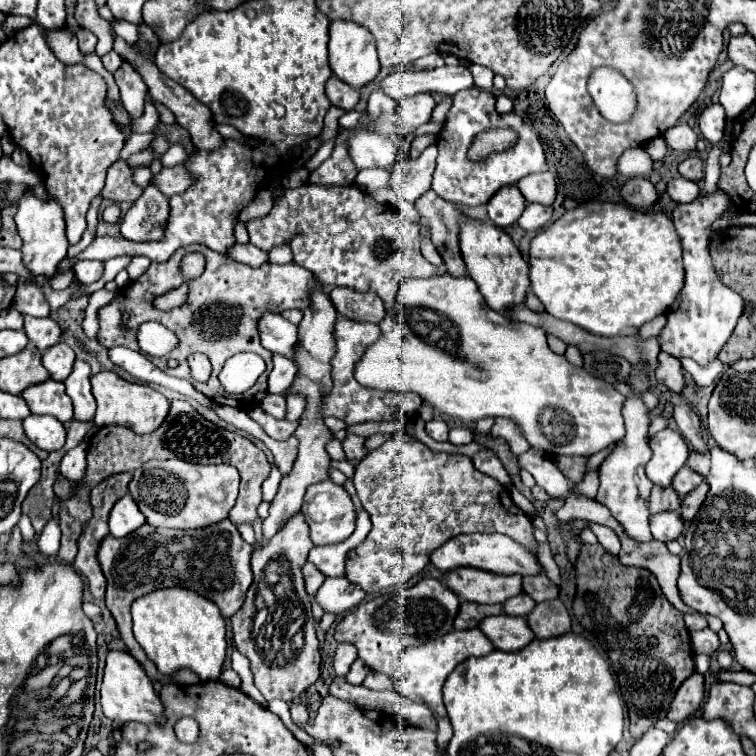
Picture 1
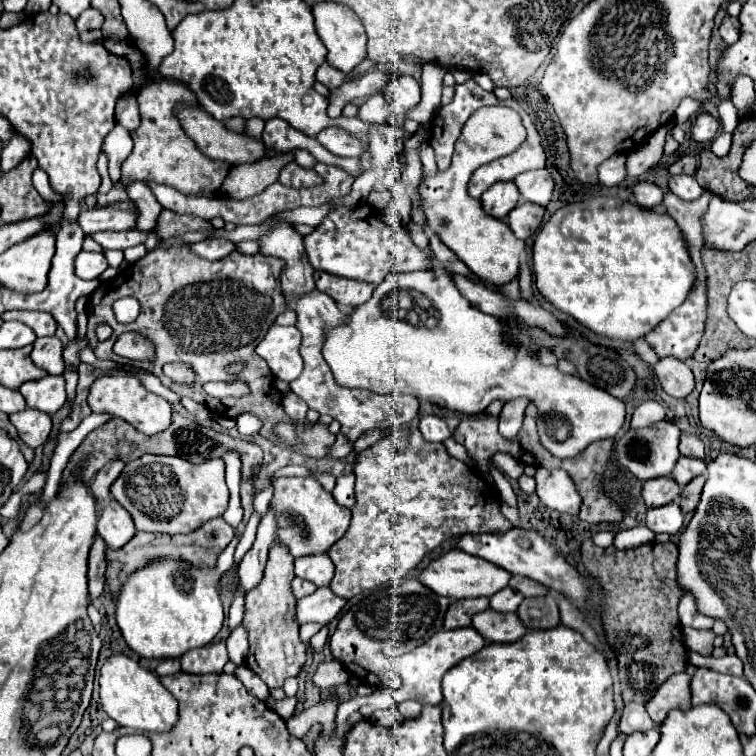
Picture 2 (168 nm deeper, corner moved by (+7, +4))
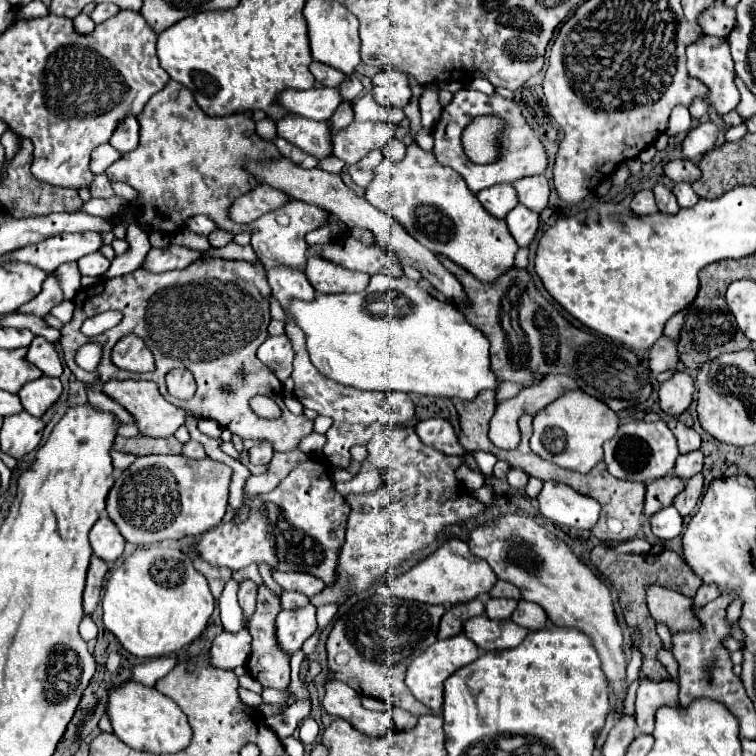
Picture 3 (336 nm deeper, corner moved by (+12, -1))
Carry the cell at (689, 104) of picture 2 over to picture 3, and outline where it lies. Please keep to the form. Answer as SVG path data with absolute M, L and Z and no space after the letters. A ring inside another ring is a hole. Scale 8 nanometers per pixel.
M702 35L698 41L690 43L686 47L686 69L688 69L690 77L698 79L700 83L704 83L708 87L708 97L696 97L688 108L693 119L700 119L707 114L710 105L720 115L736 109L736 105L740 101L740 93L738 93L738 89L734 85L736 71L734 71L734 63L732 63L730 47L728 47L726 39L712 37L712 35Z

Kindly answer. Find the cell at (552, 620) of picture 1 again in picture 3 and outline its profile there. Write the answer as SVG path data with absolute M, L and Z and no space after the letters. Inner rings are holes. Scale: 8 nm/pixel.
M518 601L518 607L512 613L512 621L528 631L536 631L536 629L546 627L548 617L546 617L544 609L540 609L540 605L530 603L530 601Z

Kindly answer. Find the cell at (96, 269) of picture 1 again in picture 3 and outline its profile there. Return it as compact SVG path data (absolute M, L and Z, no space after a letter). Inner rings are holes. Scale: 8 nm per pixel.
M96 251L96 253L88 253L88 255L80 257L78 265L80 265L80 273L82 273L82 275L102 277L102 275L108 271L110 261L108 261L100 251Z

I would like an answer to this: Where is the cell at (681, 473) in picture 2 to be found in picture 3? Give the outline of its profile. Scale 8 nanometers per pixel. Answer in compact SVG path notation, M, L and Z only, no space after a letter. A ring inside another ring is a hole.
M690 451L690 453L684 453L676 459L676 467L674 467L674 473L678 477L684 477L684 479L690 479L692 475L700 473L702 471L702 465L704 465L704 455L702 451Z

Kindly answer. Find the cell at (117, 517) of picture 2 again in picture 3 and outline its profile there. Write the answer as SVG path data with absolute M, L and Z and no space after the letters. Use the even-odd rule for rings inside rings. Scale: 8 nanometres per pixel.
M104 513L90 529L90 547L94 555L112 565L122 555L124 545L126 545L124 537L120 537L120 531L112 525L110 517Z

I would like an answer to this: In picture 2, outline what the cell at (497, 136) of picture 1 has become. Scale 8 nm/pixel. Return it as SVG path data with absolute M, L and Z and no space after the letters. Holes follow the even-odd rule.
M505 106L481 108L465 122L449 170L435 172L419 184L421 210L427 216L429 230L437 232L445 246L449 246L477 278L497 288L517 278L519 256L525 244L513 236L511 228L505 222L483 212L479 200L467 194L467 182L479 166L511 154L523 144L523 140L525 128L515 110Z

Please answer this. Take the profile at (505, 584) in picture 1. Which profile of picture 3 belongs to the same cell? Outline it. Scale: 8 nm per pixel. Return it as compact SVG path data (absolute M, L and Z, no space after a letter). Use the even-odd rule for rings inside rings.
M450 537L444 541L434 553L430 553L426 559L416 563L410 571L392 577L386 577L388 589L394 597L406 599L406 601L418 601L418 603L428 603L428 605L444 605L452 607L458 603L468 603L474 597L488 593L492 585L496 583L496 575L492 573L490 565L472 555L468 549L468 543Z

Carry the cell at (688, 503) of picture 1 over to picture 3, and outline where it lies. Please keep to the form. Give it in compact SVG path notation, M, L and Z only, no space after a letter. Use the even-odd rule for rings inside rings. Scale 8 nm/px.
M696 473L692 479L688 479L684 493L680 493L680 497L676 497L674 507L678 509L678 513L682 517L690 515L694 511L694 507L698 505L700 495L702 495L702 485L704 485L704 477L702 477L702 473Z

